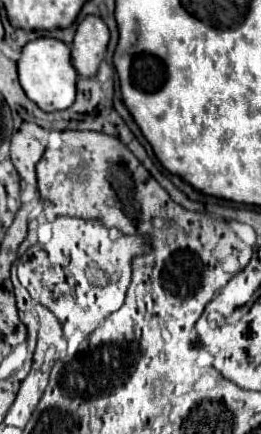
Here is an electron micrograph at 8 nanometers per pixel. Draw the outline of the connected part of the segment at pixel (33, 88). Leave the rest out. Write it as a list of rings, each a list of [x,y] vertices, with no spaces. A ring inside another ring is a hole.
[[[39,37],[35,41],[29,41],[21,51],[21,59],[17,67],[19,67],[19,81],[23,91],[43,111],[59,111],[73,105],[75,91],[77,91],[75,89],[77,71],[71,65],[69,47],[63,41],[51,39],[51,37]]]

